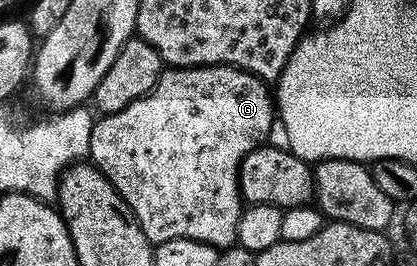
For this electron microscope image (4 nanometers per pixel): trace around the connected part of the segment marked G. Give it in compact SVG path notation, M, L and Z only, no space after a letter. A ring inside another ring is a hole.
M210 64L197 68L168 68L161 71L158 82L142 98L130 102L117 112L101 115L92 125L88 156L91 163L116 187L116 193L128 203L128 208L142 226L146 238L153 246L162 242L170 242L174 238L190 238L198 242L213 244L217 250L230 248L236 244L236 231L242 211L242 197L240 195L240 163L256 148L261 147L268 139L268 131L274 117L274 96L269 85L259 80L241 68L229 64Z

